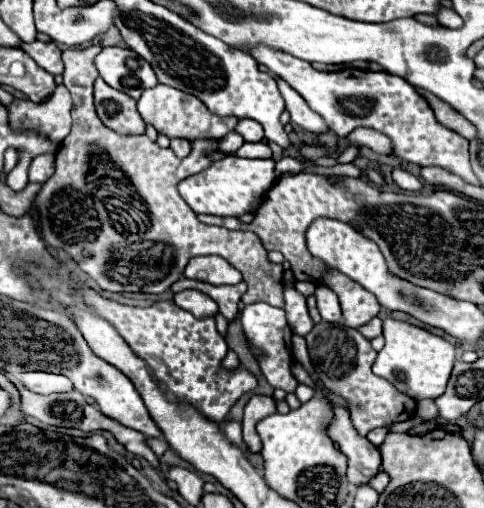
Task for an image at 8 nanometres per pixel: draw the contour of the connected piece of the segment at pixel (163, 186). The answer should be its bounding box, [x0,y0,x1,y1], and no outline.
[34,46,282,308]

